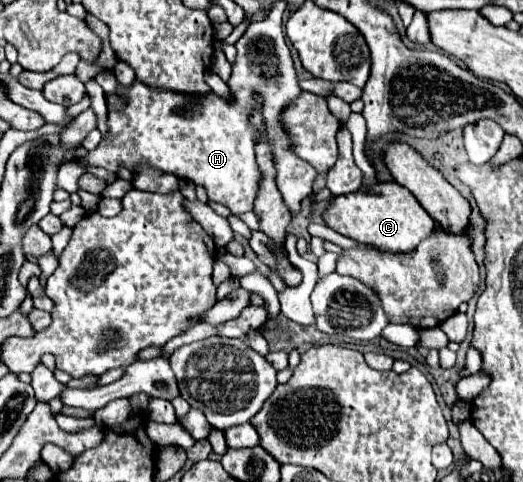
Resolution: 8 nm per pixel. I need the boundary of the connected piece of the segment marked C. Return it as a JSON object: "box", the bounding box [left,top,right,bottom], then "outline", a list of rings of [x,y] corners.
{"box":[323,182,435,252],"outline":[[[375,182],[371,188],[359,188],[359,192],[331,198],[323,210],[323,220],[339,234],[385,252],[411,252],[435,230],[433,218],[427,216],[417,198],[395,182]]]}

